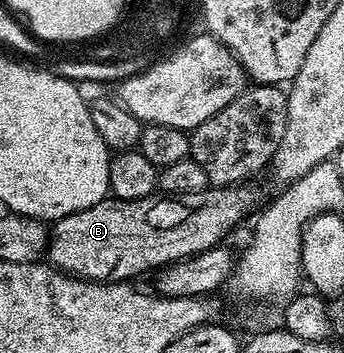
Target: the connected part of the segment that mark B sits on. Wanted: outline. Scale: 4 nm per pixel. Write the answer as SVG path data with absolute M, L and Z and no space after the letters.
M250 185L211 186L205 191L190 195L188 202L178 197L158 198L124 201L107 197L92 205L92 209L80 209L80 213L72 213L68 217L57 220L49 228L49 266L65 271L75 279L88 279L91 283L134 281L137 275L142 275L145 271L157 272L172 263L188 259L191 255L211 251L225 240L222 238L254 207L254 191Z

